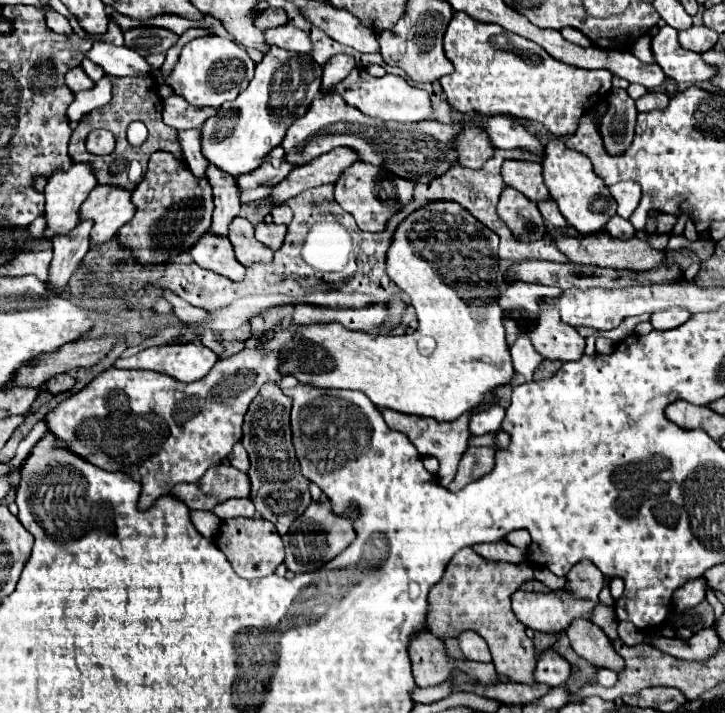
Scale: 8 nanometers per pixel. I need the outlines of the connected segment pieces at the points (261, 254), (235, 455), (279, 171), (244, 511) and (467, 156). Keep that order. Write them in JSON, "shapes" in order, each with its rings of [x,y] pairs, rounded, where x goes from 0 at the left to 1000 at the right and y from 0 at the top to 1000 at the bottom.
{"shapes":[[[[326,304],[320,307],[317,318],[314,318],[314,335],[323,346],[326,363],[334,372],[345,372],[353,366],[375,366],[375,352],[370,352],[353,332],[350,332],[350,316],[337,307],[337,304]]],[[[331,619],[323,624],[320,638],[314,638],[314,644],[317,644],[320,655],[326,655],[331,661],[342,661],[342,655],[345,655],[345,649],[342,649],[342,633],[337,633],[337,624]]],[[[389,226],[386,231],[375,231],[375,229],[361,229],[356,234],[356,240],[350,243],[342,243],[342,245],[331,245],[328,248],[328,257],[331,257],[331,265],[345,265],[345,262],[356,262],[356,259],[378,259],[378,257],[386,257],[397,243],[400,243],[403,231]]],[[[314,700],[292,714],[303,728],[320,728],[320,725],[348,725],[350,708],[345,700]]],[[[643,178],[634,189],[629,189],[629,215],[632,229],[648,237],[662,237],[673,220],[679,220],[679,201],[673,189],[657,178]]]]}

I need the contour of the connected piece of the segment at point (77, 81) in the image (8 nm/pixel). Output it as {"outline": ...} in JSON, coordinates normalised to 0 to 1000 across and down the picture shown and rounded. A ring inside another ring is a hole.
{"outline":[[[113,94],[94,97],[94,102],[91,102],[91,119],[94,119],[97,128],[102,128],[102,130],[108,130],[108,128],[113,128],[113,125],[130,122],[130,116],[121,111],[121,105],[113,100]]]}

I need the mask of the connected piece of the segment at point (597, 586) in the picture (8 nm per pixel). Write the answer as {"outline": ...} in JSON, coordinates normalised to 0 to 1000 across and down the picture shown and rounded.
{"outline":[[[803,785],[789,795],[789,804],[783,806],[783,823],[781,832],[767,829],[767,832],[728,832],[728,829],[712,829],[706,835],[706,857],[709,863],[731,882],[737,885],[753,885],[753,888],[770,888],[786,877],[789,868],[794,865],[814,865],[817,851],[825,843],[825,832],[830,826],[833,806],[822,801],[822,795],[815,787]]]}

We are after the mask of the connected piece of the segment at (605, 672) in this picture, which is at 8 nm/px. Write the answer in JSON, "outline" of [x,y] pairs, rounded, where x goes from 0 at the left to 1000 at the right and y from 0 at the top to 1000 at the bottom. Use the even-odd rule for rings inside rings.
{"outline":[[[825,938],[822,950],[825,950],[825,958],[830,964],[847,964],[850,955],[852,955],[852,947],[847,941],[841,941],[841,938]]]}

